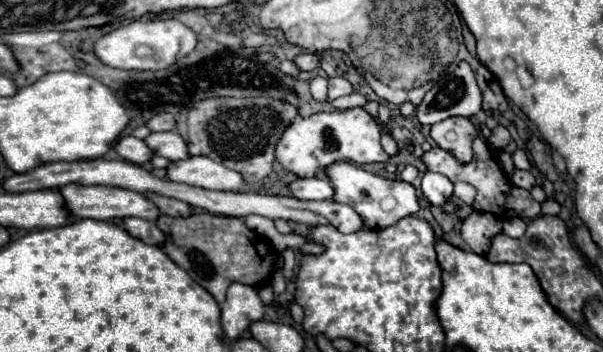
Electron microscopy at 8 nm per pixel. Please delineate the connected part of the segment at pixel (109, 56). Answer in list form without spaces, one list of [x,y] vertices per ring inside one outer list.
[[[134,20],[128,26],[120,26],[110,34],[102,36],[94,44],[96,56],[112,66],[122,70],[164,70],[172,66],[184,54],[190,54],[198,44],[198,34],[184,26],[180,20]]]

